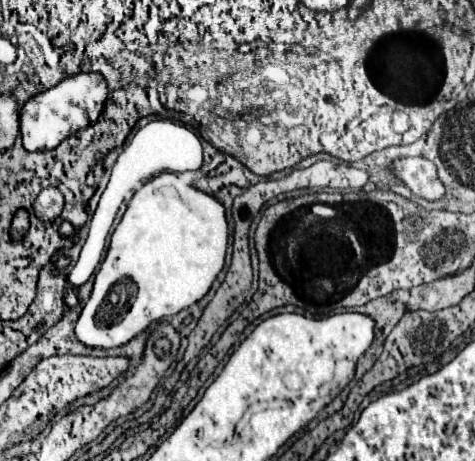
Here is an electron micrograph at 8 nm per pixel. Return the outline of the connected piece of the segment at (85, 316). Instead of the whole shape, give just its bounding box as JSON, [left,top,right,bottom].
[77,172,229,350]

